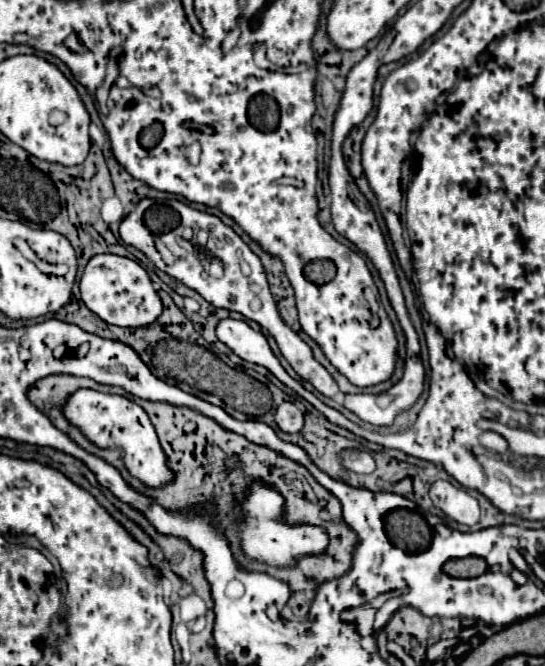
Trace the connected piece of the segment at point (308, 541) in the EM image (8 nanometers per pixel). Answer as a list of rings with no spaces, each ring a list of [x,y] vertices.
[[[255,483],[251,487],[249,497],[243,503],[245,519],[239,525],[241,549],[249,559],[257,559],[257,561],[263,561],[263,563],[275,565],[275,567],[287,567],[307,553],[325,551],[327,535],[321,527],[311,527],[311,525],[289,527],[289,525],[281,523],[281,513],[283,513],[283,497],[273,487]]]

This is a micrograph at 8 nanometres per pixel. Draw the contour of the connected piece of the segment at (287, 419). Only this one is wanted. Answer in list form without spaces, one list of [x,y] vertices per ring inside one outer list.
[[[281,403],[275,411],[275,423],[285,433],[299,433],[303,429],[303,413],[293,403]]]

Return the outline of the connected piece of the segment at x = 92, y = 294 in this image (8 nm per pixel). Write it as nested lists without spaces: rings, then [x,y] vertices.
[[[111,253],[95,255],[87,263],[81,277],[81,301],[101,321],[117,327],[147,327],[163,311],[163,303],[153,289],[147,271],[139,263]]]

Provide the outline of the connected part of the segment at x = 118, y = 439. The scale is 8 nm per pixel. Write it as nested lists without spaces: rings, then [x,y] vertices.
[[[81,389],[67,399],[63,413],[97,447],[121,447],[125,453],[123,461],[125,461],[129,473],[133,477],[141,479],[145,485],[161,487],[167,481],[171,481],[173,473],[165,467],[165,453],[159,445],[157,433],[147,417],[147,413],[137,403],[129,401],[127,397]]]

